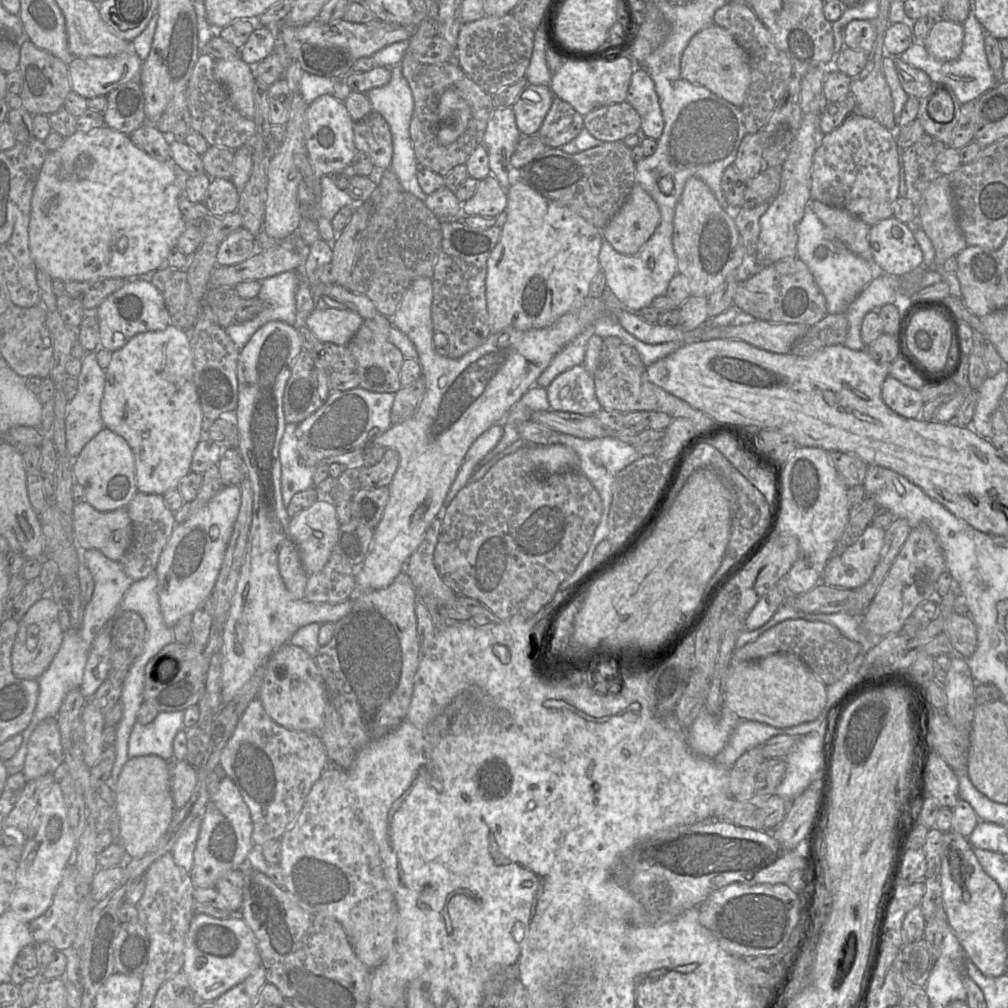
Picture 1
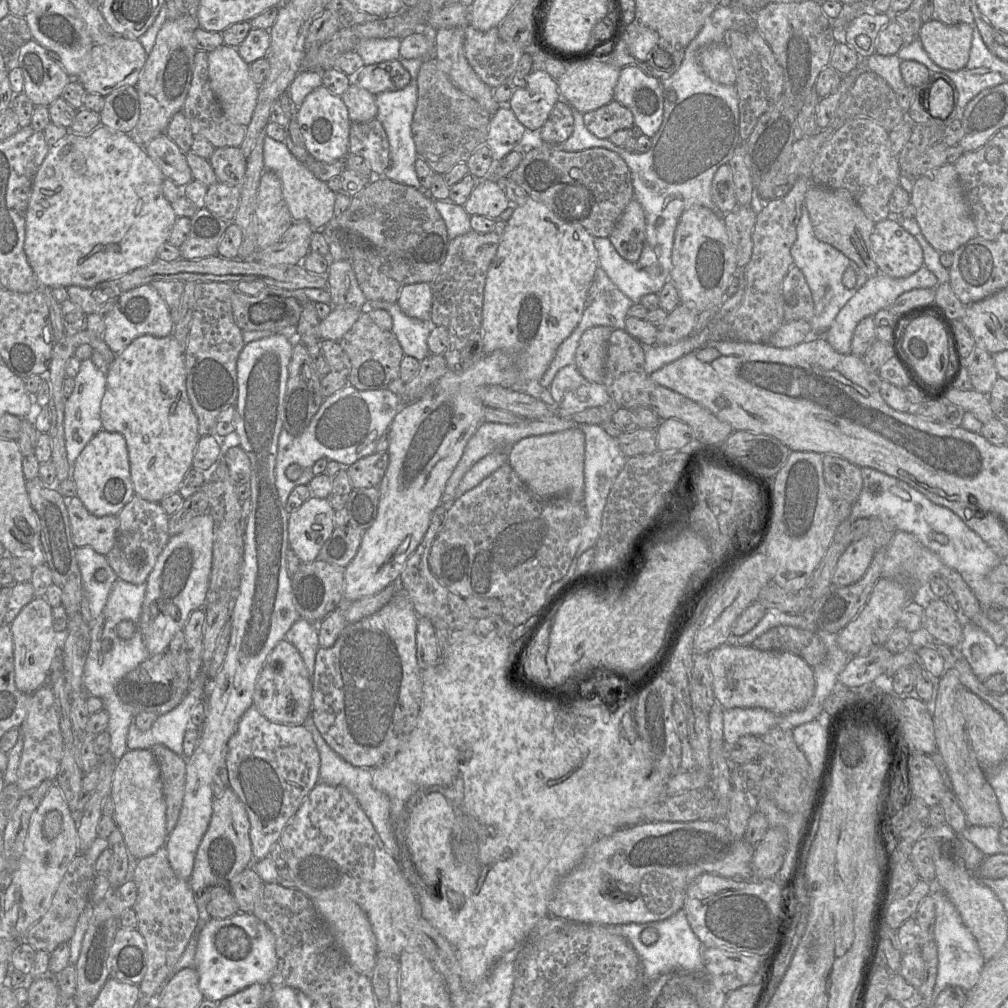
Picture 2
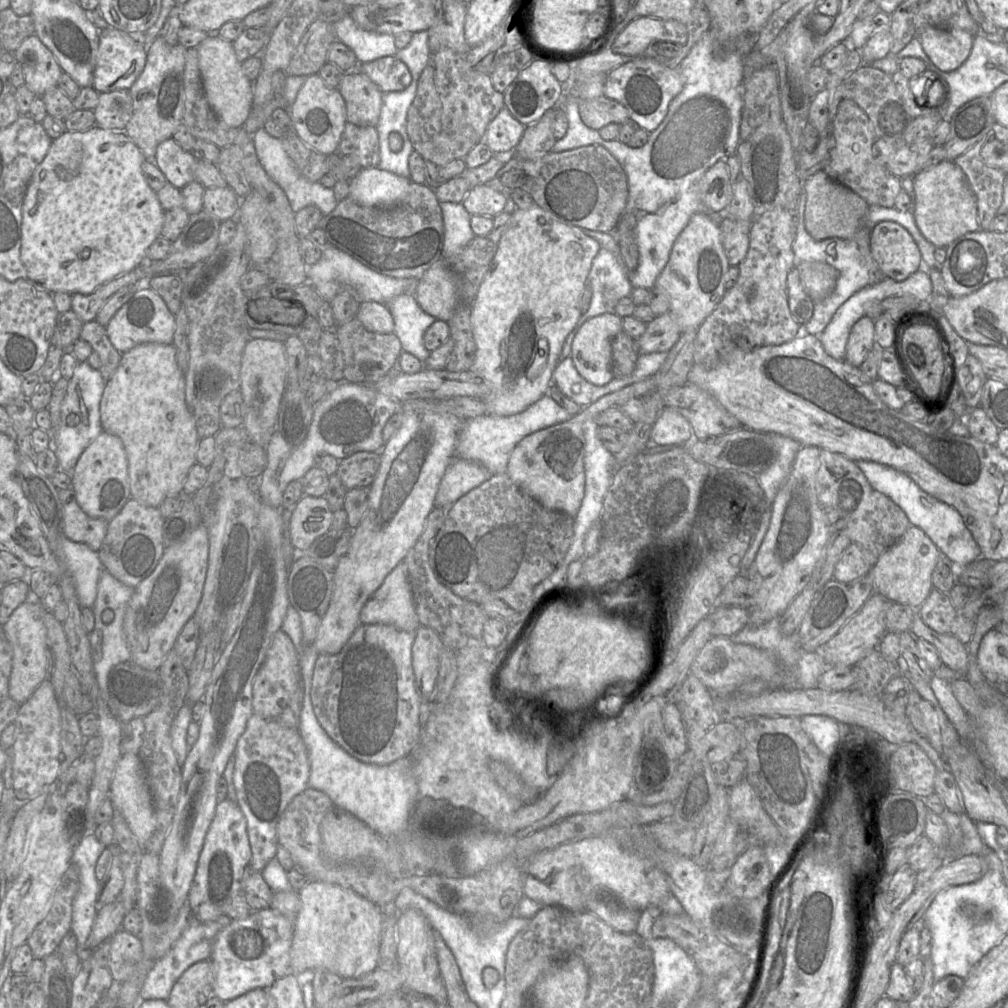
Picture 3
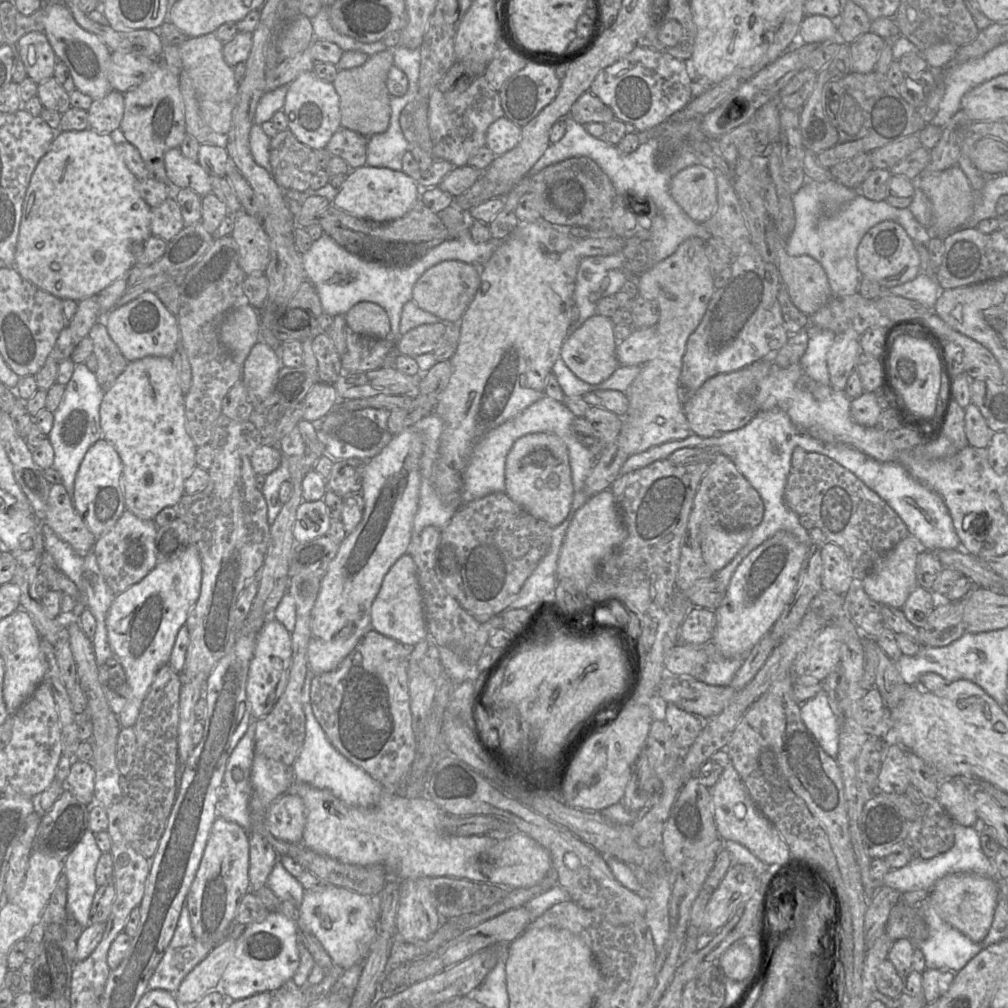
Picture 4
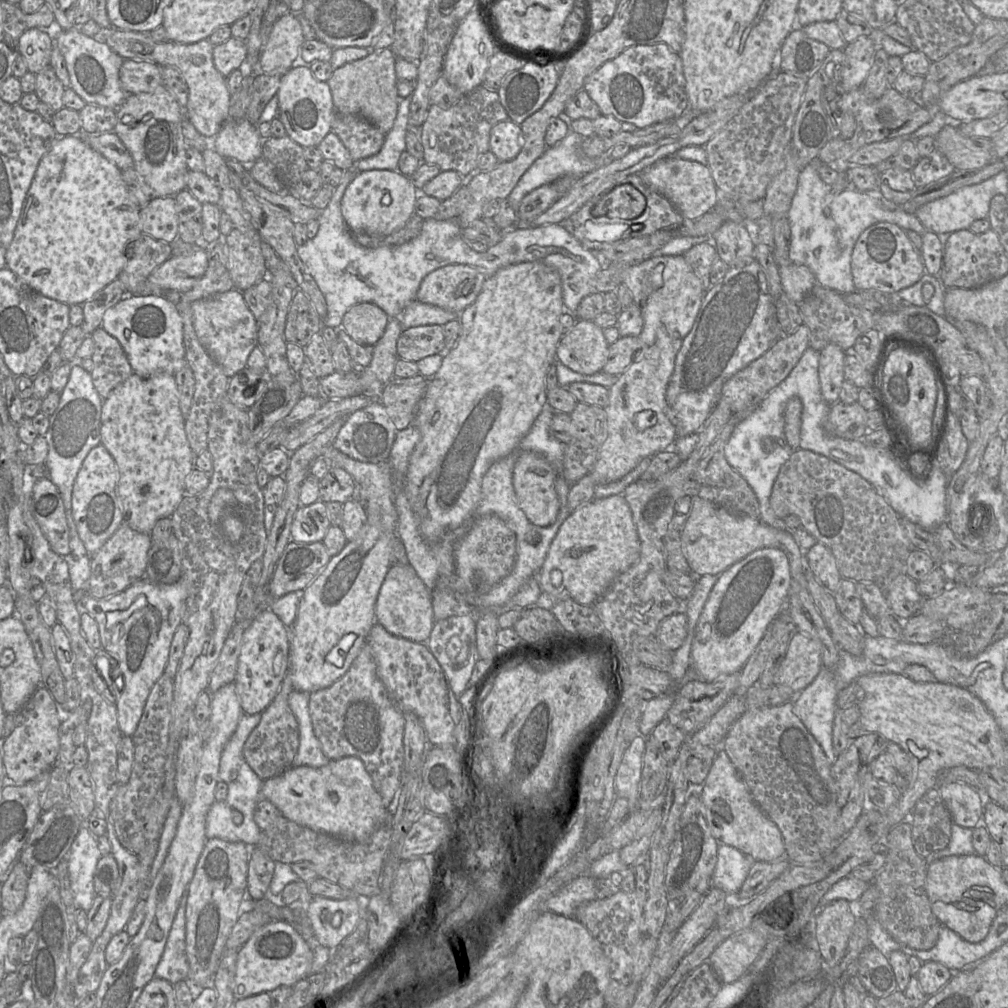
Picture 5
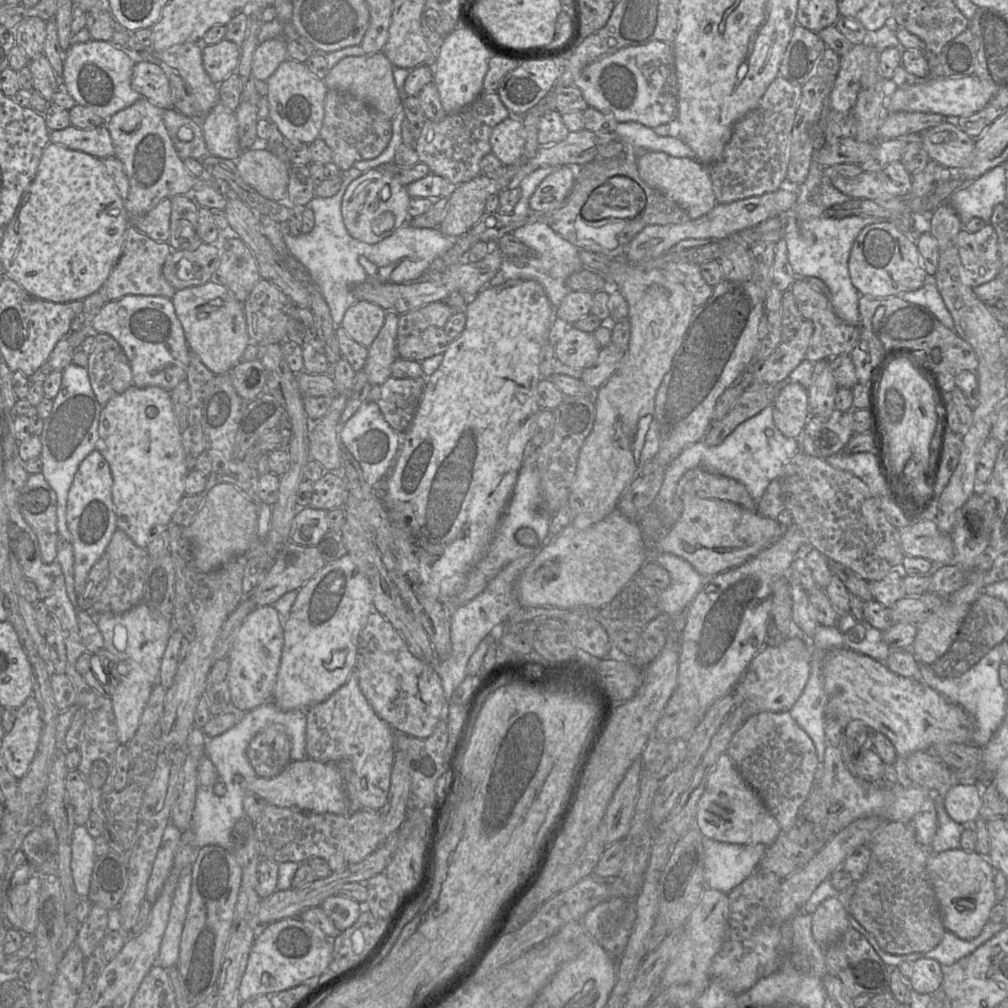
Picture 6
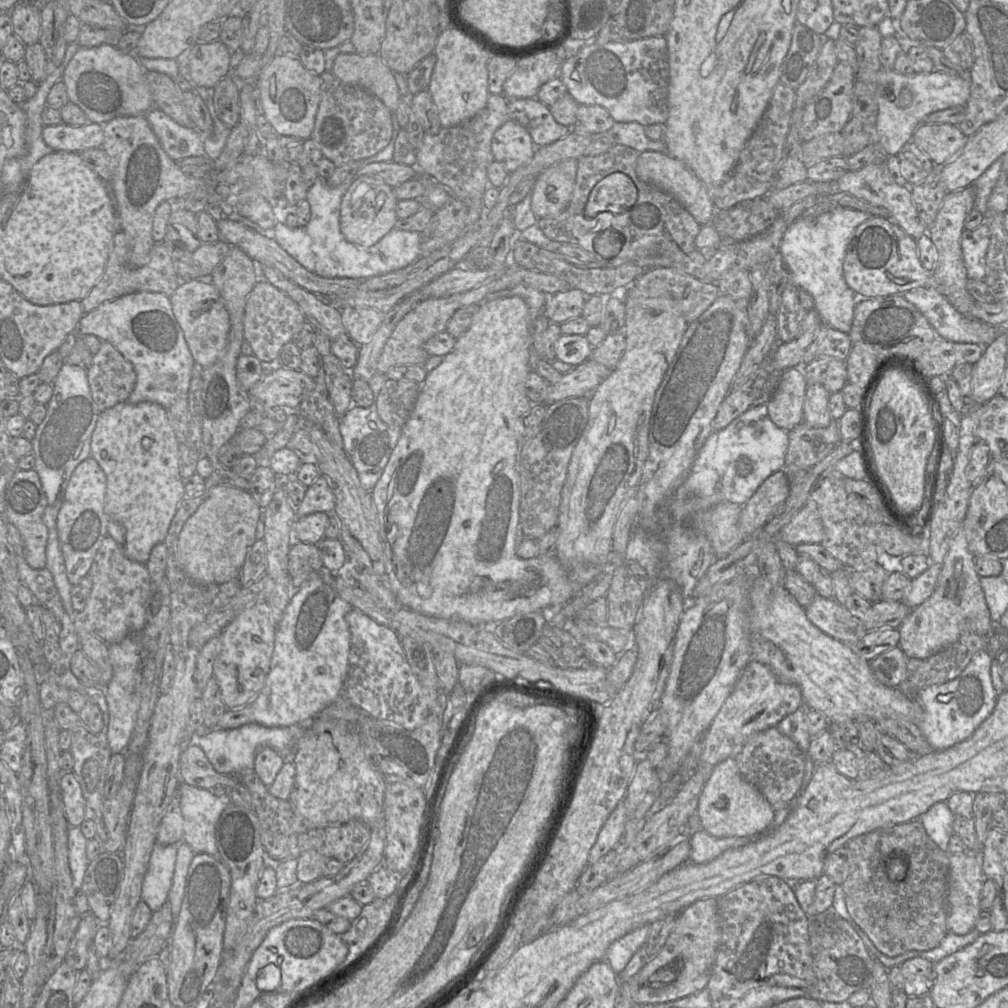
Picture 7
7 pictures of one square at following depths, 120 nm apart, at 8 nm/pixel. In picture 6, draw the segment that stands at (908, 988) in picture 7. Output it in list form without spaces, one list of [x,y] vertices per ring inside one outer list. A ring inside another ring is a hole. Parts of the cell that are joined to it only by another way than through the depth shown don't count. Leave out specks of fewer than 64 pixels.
[[[922,958],[913,962],[910,988],[920,994],[936,995],[942,985],[942,965],[933,959]]]

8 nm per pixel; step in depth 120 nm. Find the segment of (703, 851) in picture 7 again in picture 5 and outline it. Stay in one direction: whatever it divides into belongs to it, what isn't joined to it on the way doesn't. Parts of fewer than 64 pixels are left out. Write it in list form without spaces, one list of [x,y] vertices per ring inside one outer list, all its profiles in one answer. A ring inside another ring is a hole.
[[[719,842],[711,887],[721,889],[729,896],[736,896],[755,862],[749,854]]]

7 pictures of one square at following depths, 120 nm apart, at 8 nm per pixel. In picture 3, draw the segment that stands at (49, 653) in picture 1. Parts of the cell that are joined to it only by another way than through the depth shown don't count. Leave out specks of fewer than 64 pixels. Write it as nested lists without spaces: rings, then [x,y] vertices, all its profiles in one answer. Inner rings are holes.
[[[25,601],[17,607],[2,626],[2,633],[13,649],[12,671],[9,678],[9,695],[18,704],[27,701],[36,688],[48,679],[48,646],[46,627],[39,616],[39,606]]]

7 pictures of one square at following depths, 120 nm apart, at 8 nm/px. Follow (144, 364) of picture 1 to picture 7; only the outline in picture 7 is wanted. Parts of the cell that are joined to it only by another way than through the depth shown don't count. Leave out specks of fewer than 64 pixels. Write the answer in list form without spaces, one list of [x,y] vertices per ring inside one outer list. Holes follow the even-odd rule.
[[[126,401],[102,411],[92,433],[91,456],[98,462],[107,478],[104,510],[107,517],[108,536],[112,537],[118,543],[127,558],[141,564],[146,564],[150,557],[152,548],[156,544],[164,542],[171,521],[178,509],[178,505],[185,497],[184,480],[182,479],[179,470],[179,443],[169,422],[167,409],[153,402],[131,404]]]

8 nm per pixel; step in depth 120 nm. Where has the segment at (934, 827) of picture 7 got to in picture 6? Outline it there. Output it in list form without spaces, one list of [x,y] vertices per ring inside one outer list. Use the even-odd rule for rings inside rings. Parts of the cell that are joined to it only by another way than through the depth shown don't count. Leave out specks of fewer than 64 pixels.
[[[936,795],[936,813],[938,829],[931,847],[934,854],[960,848],[960,838],[966,829],[963,824],[955,822],[947,813],[941,795]]]

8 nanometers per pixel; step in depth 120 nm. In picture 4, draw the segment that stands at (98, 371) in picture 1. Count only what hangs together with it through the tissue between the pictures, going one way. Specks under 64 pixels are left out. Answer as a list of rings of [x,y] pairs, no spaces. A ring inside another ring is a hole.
[[[85,363],[76,364],[70,381],[65,386],[65,392],[60,405],[54,414],[54,422],[48,439],[54,449],[53,466],[62,477],[62,485],[72,498],[74,481],[79,466],[87,450],[102,436],[100,425],[100,405],[105,392],[99,386],[95,373],[91,372]]]

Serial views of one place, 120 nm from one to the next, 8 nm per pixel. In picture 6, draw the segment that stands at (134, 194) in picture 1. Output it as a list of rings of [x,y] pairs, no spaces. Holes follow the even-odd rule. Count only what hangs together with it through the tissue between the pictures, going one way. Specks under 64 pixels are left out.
[[[49,143],[32,183],[25,190],[15,214],[4,228],[1,244],[3,272],[30,295],[54,303],[84,300],[97,292],[117,263],[129,214],[103,160],[87,153]]]

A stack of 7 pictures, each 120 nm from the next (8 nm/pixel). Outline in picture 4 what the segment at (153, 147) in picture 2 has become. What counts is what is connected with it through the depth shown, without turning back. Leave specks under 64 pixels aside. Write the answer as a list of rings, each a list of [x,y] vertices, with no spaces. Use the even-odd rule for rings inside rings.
[[[179,148],[170,149],[165,153],[164,164],[174,190],[189,188],[200,197],[212,192],[210,176],[198,162],[184,157]]]

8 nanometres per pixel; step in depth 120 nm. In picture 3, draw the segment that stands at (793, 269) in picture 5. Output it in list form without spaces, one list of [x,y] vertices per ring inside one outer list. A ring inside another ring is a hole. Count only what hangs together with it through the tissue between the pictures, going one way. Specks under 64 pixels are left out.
[[[798,262],[799,273],[805,293],[813,303],[825,299],[834,289],[838,272],[823,262]]]

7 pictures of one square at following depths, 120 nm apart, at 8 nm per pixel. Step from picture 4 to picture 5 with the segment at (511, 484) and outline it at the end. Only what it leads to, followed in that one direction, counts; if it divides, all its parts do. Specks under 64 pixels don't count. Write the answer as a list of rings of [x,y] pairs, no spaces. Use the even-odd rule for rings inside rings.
[[[531,452],[522,453],[515,462],[512,482],[520,508],[527,519],[536,526],[552,525],[560,509],[559,498],[555,489],[557,473],[541,456]]]

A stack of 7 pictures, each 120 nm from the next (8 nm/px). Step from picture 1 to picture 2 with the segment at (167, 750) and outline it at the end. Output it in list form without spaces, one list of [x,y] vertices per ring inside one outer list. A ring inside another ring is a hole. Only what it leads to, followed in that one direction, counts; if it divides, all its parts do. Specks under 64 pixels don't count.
[[[190,682],[188,691],[180,704],[158,716],[150,729],[142,731],[134,722],[131,723],[127,734],[127,748],[129,750],[151,749],[155,745],[162,744],[183,756],[183,740],[190,726],[191,710],[195,704],[205,700],[204,688],[193,688]]]

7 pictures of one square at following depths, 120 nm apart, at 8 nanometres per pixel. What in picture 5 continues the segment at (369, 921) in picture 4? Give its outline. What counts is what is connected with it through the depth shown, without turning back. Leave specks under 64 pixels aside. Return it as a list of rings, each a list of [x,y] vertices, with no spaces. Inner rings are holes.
[[[313,896],[307,916],[317,942],[335,949],[355,929],[359,917],[358,897],[336,900]]]

